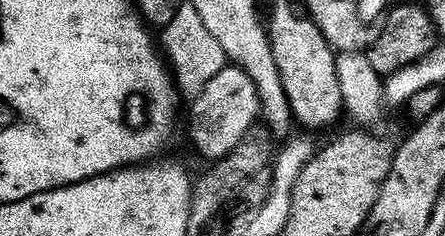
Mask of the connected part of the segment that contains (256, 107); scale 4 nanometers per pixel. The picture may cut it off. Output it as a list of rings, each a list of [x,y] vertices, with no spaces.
[[[227,67],[219,71],[219,75],[215,75],[215,79],[211,79],[207,87],[203,87],[201,94],[192,98],[191,105],[193,105],[193,110],[189,113],[189,137],[193,140],[198,155],[206,157],[206,162],[209,163],[222,161],[224,157],[231,155],[231,151],[239,147],[239,143],[251,132],[254,125],[258,124],[261,117],[261,100],[255,83],[244,70],[236,67]]]

